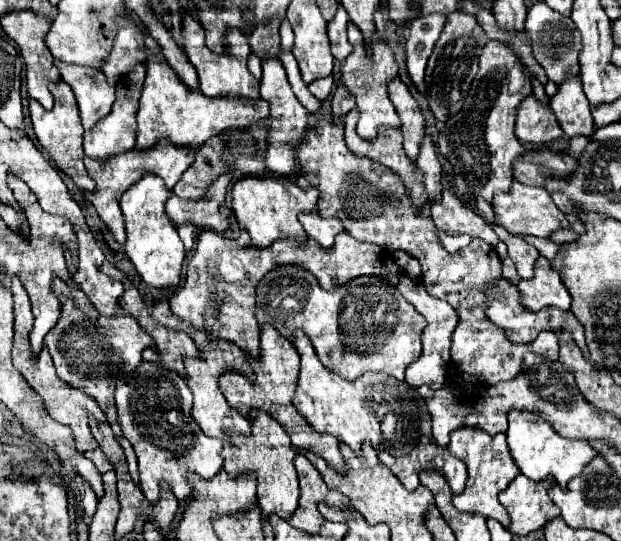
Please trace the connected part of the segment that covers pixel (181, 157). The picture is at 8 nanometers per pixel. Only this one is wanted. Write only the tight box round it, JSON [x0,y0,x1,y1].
[84,141,194,245]

